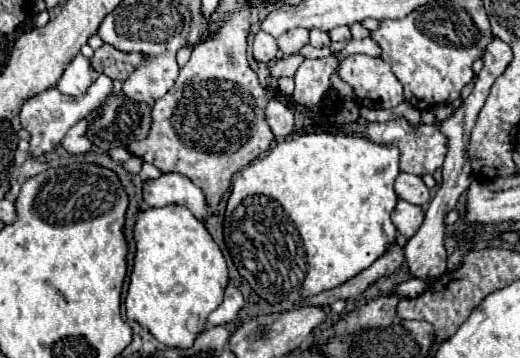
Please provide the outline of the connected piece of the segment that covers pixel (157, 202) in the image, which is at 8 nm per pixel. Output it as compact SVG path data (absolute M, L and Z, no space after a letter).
M161 173L157 179L143 183L143 201L149 207L165 207L171 203L187 207L197 219L205 217L205 195L181 173Z

